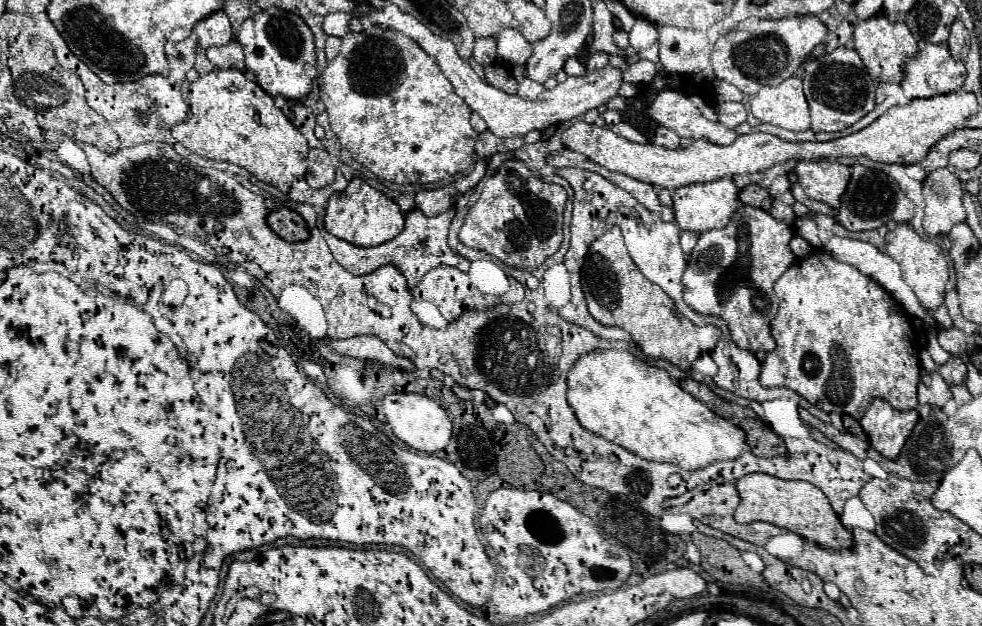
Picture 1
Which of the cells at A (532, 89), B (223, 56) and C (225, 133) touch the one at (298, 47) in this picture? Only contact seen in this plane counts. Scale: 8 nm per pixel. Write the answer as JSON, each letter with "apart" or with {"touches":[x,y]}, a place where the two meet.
{"A":"apart","B":{"touches":[243,52]},"C":{"touches":[264,90]}}

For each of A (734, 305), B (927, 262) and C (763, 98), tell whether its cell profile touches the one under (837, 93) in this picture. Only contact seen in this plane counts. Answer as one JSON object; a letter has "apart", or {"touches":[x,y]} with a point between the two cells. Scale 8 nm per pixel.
{"A":"apart","B":"apart","C":{"touches":[806,101]}}

